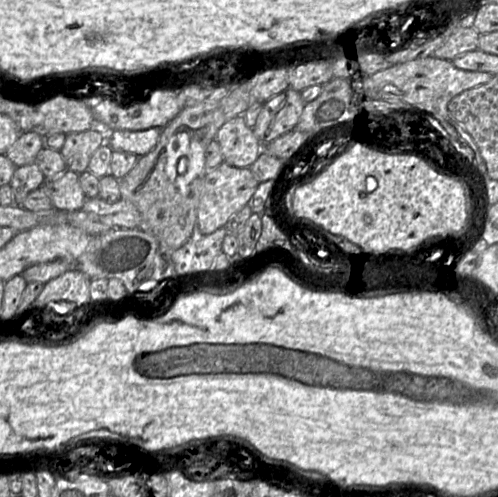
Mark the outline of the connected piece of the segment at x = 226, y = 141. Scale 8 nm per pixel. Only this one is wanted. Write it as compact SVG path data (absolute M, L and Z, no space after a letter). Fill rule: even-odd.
M242 115L223 124L215 140L221 147L224 161L237 168L249 168L262 152L263 145Z

